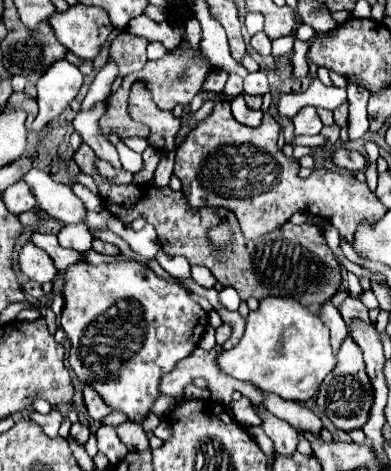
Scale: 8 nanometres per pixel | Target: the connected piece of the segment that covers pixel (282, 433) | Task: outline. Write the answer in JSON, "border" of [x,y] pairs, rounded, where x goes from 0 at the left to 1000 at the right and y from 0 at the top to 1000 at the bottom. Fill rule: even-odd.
{"border":[[[660,862],[660,875],[655,879],[670,892],[670,913],[701,938],[706,960],[711,964],[747,964],[757,955],[757,943],[762,943],[757,913],[737,896],[696,883],[675,862]]]}

